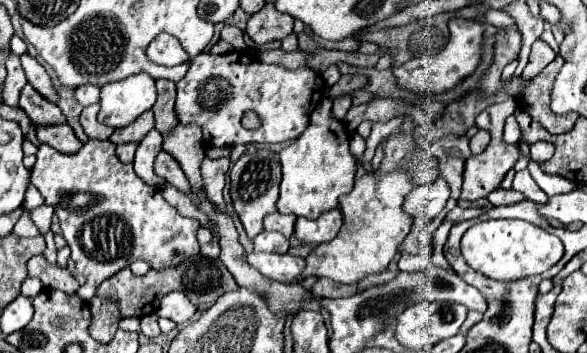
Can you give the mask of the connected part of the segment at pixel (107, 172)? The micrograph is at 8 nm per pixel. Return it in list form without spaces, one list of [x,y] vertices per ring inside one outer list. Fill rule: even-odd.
[[[88,140],[76,154],[62,154],[48,144],[40,144],[36,164],[32,168],[32,184],[42,192],[44,200],[52,204],[60,220],[62,236],[72,250],[70,258],[76,262],[78,272],[86,278],[86,284],[78,290],[78,296],[84,302],[96,294],[96,288],[104,278],[110,278],[120,268],[130,266],[134,260],[146,260],[158,270],[176,266],[182,258],[200,252],[196,240],[196,230],[200,226],[198,220],[182,218],[178,210],[164,200],[160,188],[148,186],[140,176],[136,176],[132,164],[118,162],[114,148],[116,146],[108,140]]]

